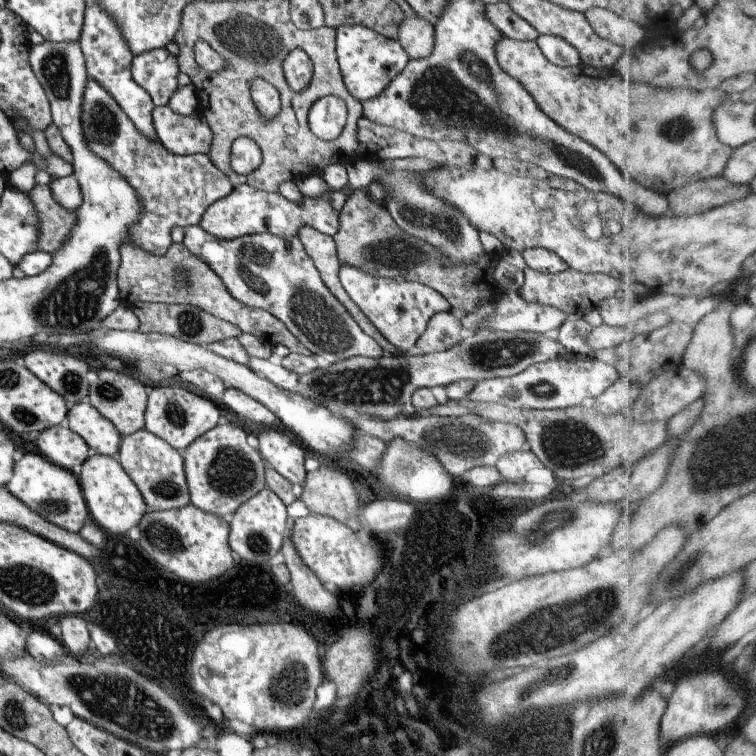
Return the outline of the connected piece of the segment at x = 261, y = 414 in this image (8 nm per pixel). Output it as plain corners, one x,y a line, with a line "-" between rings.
224,388
217,401
224,404
236,416
242,416
244,420
250,420
250,422
256,422
256,424
266,424
271,428
283,429
276,414
237,388

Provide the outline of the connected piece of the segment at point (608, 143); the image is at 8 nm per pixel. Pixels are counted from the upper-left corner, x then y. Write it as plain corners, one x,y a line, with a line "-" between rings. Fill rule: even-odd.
504,37
495,44
495,53
500,68
524,85
546,116
600,150
624,177
631,179
634,176
649,189
669,195
699,180
715,179
727,171
735,154
733,146
720,140
715,123
716,110
730,98
730,94
720,88
664,88
636,82
634,76
632,80
626,80
614,69
596,70
583,63
578,67
556,66
540,50
537,41
515,41

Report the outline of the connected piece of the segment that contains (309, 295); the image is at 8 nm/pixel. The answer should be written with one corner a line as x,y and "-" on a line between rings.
188,225
183,243
222,279
228,292
246,306
268,310
320,361
331,364
352,357
382,357
380,345
368,336
346,307
330,292
298,237
285,241
270,233
230,240
216,238
198,225

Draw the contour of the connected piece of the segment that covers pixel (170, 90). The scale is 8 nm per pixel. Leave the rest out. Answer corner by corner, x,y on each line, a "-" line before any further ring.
166,47
134,55
131,60
134,82
151,96
155,106
169,103
178,89
180,71
177,58

